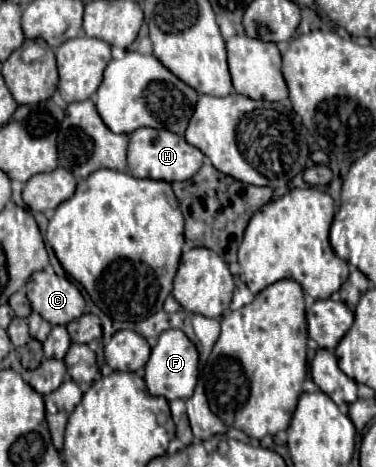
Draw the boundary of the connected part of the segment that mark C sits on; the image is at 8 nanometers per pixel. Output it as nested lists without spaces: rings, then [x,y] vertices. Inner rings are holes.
[[[41,270],[31,276],[25,286],[27,298],[37,314],[53,326],[67,326],[85,310],[85,300],[77,286],[53,270]]]

